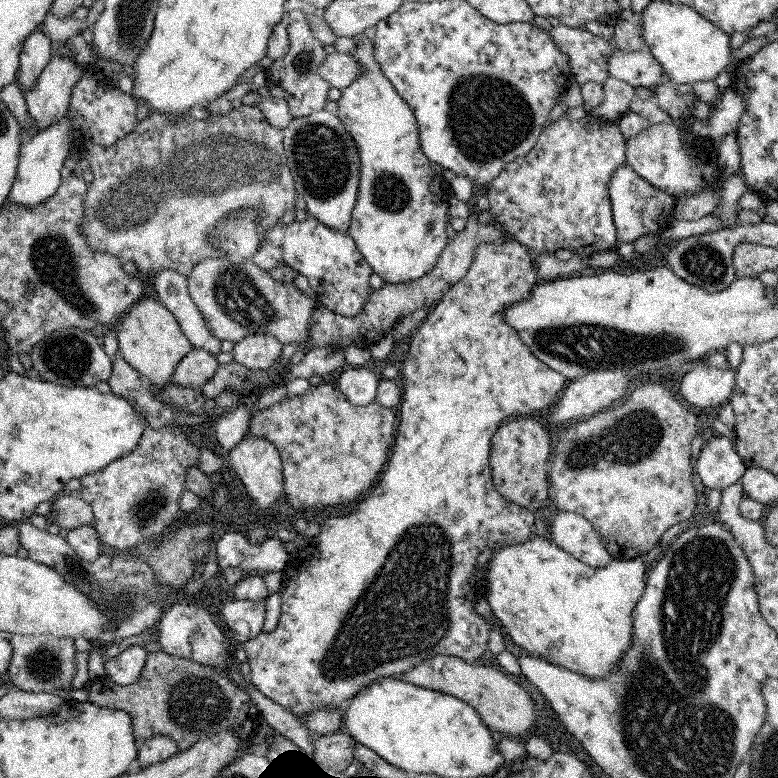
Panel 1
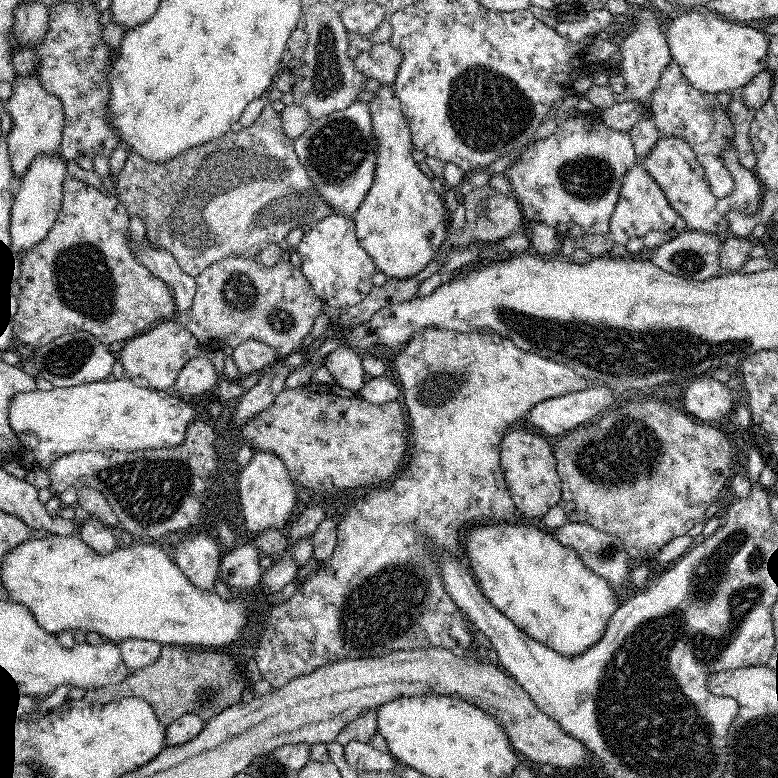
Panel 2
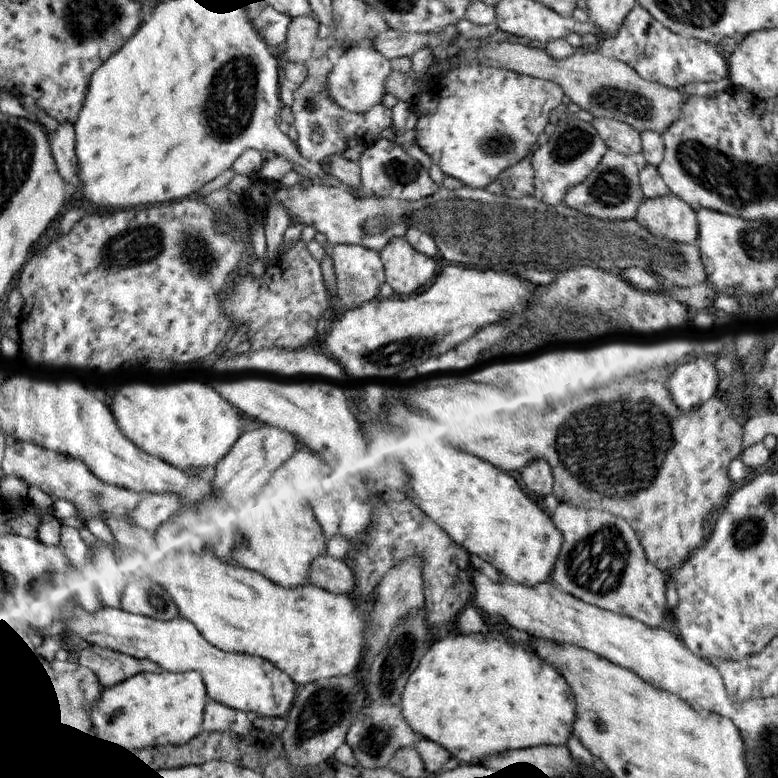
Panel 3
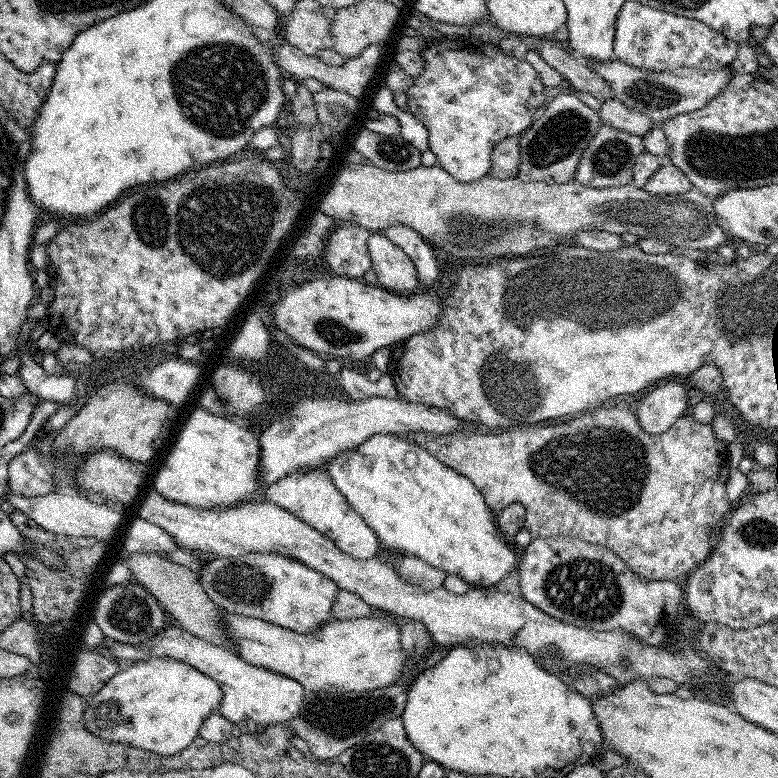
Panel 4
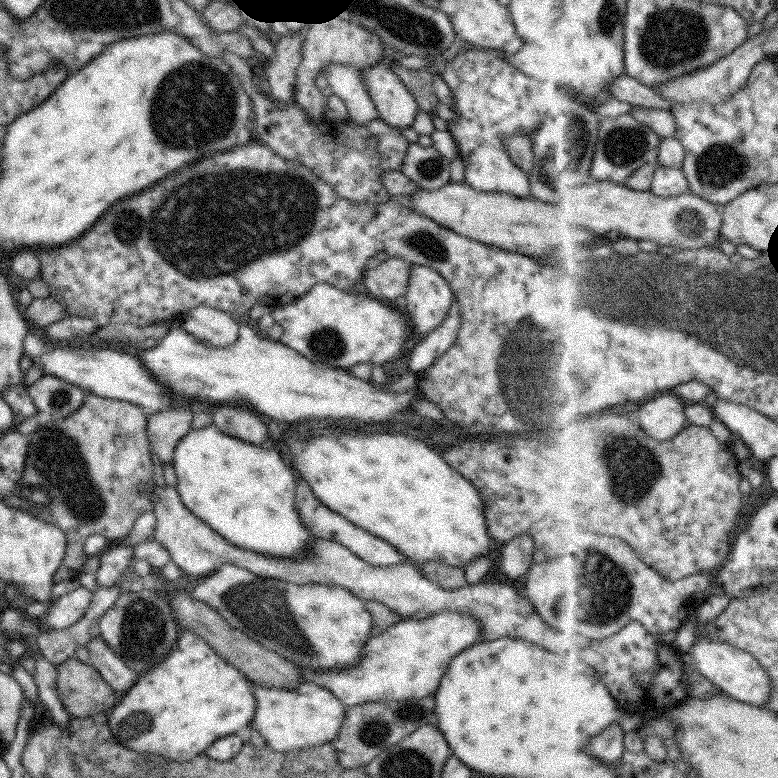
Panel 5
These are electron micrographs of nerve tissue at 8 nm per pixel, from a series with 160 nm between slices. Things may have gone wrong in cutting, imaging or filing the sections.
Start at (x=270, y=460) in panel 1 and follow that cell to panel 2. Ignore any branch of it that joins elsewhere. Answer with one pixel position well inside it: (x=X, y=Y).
(x=266, y=485)

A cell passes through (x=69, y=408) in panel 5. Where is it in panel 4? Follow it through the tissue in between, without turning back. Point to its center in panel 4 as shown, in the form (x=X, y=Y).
(x=59, y=390)

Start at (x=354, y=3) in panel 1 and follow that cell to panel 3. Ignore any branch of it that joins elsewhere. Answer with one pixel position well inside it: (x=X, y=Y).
(x=356, y=82)

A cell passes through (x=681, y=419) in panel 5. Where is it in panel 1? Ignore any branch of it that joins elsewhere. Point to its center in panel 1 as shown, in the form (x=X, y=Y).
(x=703, y=387)

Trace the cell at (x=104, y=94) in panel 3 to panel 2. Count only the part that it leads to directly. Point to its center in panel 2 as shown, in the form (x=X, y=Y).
(x=181, y=79)

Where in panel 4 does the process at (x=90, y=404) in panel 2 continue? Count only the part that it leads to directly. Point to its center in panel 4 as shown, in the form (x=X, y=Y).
(x=193, y=459)

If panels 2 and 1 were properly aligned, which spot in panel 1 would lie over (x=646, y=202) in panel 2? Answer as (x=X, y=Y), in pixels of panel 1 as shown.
(x=646, y=200)

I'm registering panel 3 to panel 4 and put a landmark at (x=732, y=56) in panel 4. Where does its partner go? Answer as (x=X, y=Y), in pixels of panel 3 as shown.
(x=738, y=74)

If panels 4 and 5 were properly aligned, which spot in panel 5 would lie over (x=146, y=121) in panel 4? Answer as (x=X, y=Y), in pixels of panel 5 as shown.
(x=142, y=138)

